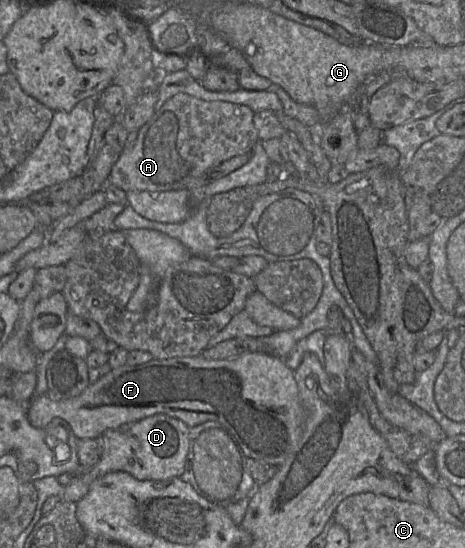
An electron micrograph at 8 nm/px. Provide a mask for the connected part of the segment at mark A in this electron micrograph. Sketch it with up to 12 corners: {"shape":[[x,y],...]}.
{"shape":[[179,93],[109,180],[171,191],[252,152],[254,111]]}

